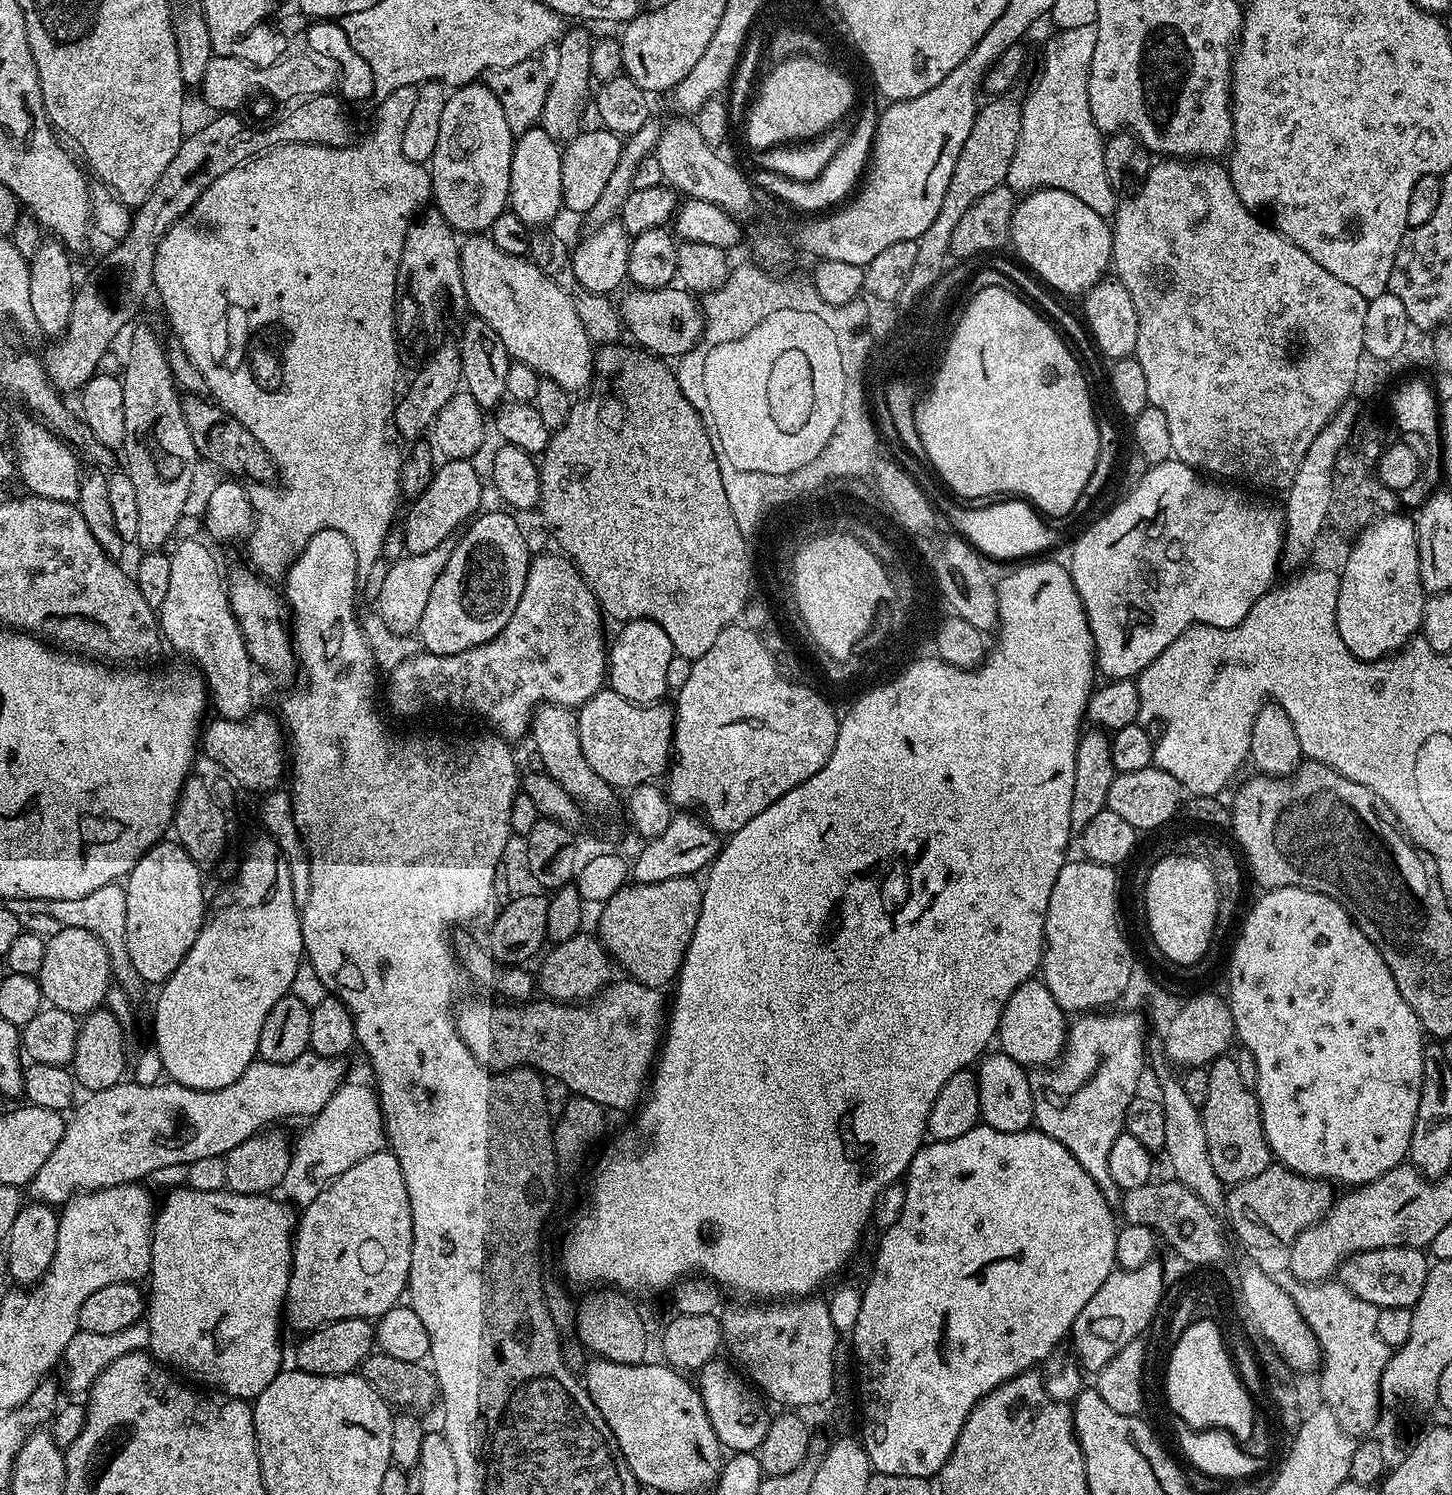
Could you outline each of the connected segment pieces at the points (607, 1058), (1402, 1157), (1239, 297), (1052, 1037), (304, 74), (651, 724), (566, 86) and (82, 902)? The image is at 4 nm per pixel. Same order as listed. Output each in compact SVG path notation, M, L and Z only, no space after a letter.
M623 979L609 984L599 996L587 1002L539 998L531 1002L491 1004L488 1000L468 1000L455 1009L456 1029L470 1054L474 1054L484 1068L491 1068L493 1072L535 1068L545 1077L553 1076L558 1083L565 1084L569 1093L593 1099L605 1110L635 1109L645 1095L666 1032L666 996L664 1000L665 993L659 988L647 988L637 980Z
M1273 888L1263 895L1249 910L1240 928L1240 937L1232 948L1232 961L1228 964L1226 975L1230 980L1227 1002L1236 1027L1235 1039L1250 1050L1250 1054L1254 1054L1254 1062L1258 1062L1258 1086L1254 1091L1260 1103L1266 1142L1273 1157L1299 1176L1306 1176L1309 1180L1327 1180L1337 1185L1348 1184L1344 1186L1369 1184L1408 1160L1414 1118L1418 1118L1418 1098L1422 1098L1426 1033L1420 1026L1418 1014L1414 1014L1414 1010L1406 1006L1406 998L1398 994L1398 982L1394 982L1394 974L1390 974L1386 962L1382 962L1380 951L1373 946L1370 938L1366 938L1366 934L1362 934L1348 911L1334 902L1334 898L1309 888Z
M1164 158L1153 163L1152 169L1143 176L1139 184L1135 189L1136 196L1129 200L1121 199L1111 217L1111 267L1114 269L1115 279L1120 280L1122 286L1130 290L1130 298L1134 298L1134 310L1138 314L1138 342L1134 358L1142 366L1142 374L1146 374L1149 405L1166 414L1173 457L1201 473L1211 474L1228 482L1287 490L1298 470L1298 462L1302 462L1302 458L1306 458L1306 450L1310 450L1310 442L1318 438L1322 426L1330 422L1332 415L1343 404L1349 403L1351 396L1348 395L1356 384L1356 371L1360 372L1362 368L1360 358L1365 355L1362 326L1368 301L1362 294L1358 294L1358 290L1354 290L1354 286L1338 282L1338 278L1334 278L1330 270L1322 270L1322 266L1318 266L1318 262L1314 262L1314 258L1310 258L1306 250L1298 250L1294 242L1287 240L1271 224L1251 212L1242 202L1242 198L1238 198L1223 163L1213 162L1208 158L1199 162L1188 158Z
M1033 978L1022 982L1022 986L1018 986L1014 994L1010 994L1010 1002L1006 1002L1006 1010L1002 1010L998 1048L1014 1058L1014 1062L1024 1065L1025 1069L1051 1066L1059 1061L1064 1051L1069 1027L1066 1014L1060 1009L1058 1002L1054 1002L1054 994L1050 994L1043 979Z
M213 55L210 66L206 66L206 74L202 74L202 82L198 85L198 92L204 95L204 100L216 114L232 114L244 103L249 103L248 95L251 92L263 93L265 97L271 98L277 105L295 106L304 104L310 98L325 95L332 84L328 72L319 68L313 57L292 56L280 61L279 64L272 64L266 69L249 66L239 56L217 56Z
M611 690L595 692L585 704L580 705L576 716L582 755L589 762L590 768L612 789L631 790L637 788L639 784L659 781L667 773L672 762L674 712L666 705L664 702L635 704Z
M569 27L560 37L556 48L556 73L551 73L548 81L548 93L544 109L540 115L540 124L558 142L567 141L581 131L580 119L584 116L584 107L589 107L590 97L594 92L594 77L590 70L590 54L594 36L587 32L587 27Z
M121 883L107 884L98 887L91 894L86 894L83 898L74 899L50 899L46 898L14 898L7 901L7 908L18 914L21 918L26 918L30 914L49 914L58 920L61 927L88 930L94 934L106 948L107 960L110 962L110 970L115 985L119 986L127 994L129 1000L138 1002L146 991L146 985L138 970L134 967L134 962L130 959L130 954L126 947L126 896Z

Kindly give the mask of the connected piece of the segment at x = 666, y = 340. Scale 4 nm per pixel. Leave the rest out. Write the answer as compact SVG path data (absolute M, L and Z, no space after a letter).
M668 285L665 288L634 288L631 291L619 305L621 323L641 349L670 360L684 356L703 339L703 307L686 288Z

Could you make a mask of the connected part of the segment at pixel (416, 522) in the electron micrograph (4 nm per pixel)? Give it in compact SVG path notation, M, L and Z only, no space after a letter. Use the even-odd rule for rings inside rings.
M471 459L447 460L432 474L432 480L426 490L411 501L412 509L404 520L404 550L407 555L417 556L434 550L434 546L449 539L452 531L465 522L471 521L481 511L480 499L484 496L484 488L480 485L480 476ZM480 508L480 509L479 509ZM464 520L464 521L463 521Z

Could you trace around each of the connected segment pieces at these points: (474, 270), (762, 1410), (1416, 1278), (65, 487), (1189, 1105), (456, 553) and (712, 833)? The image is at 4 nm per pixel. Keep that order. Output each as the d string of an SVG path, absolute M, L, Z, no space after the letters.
M472 234L461 243L460 265L467 307L472 307L476 311L473 313L496 331L498 338L502 338L502 346L506 346L509 357L515 363L530 366L540 377L558 382L558 386L570 394L583 393L593 383L594 344L588 339L588 332L578 318L578 310L574 310L570 294L566 294L562 286L555 284L531 259L498 250L488 234Z
M715 1358L701 1367L696 1376L696 1385L706 1406L707 1417L710 1418L715 1436L721 1445L731 1453L753 1453L765 1440L770 1412L766 1410L767 1403L761 1393L727 1359L725 1360Z
M1419 1248L1366 1250L1354 1254L1340 1265L1338 1280L1351 1292L1358 1294L1358 1298L1370 1302L1378 1309L1412 1308L1418 1298L1422 1298L1422 1286L1426 1286L1429 1267L1429 1257Z
M35 419L16 420L14 424L15 471L18 480L25 484L27 491L33 496L54 498L58 502L71 504L78 498L80 478L82 475L81 461L77 453L60 436L56 435L47 425Z
M1164 1076L1160 1080L1158 1099L1164 1108L1166 1118L1166 1142L1162 1149L1168 1155L1168 1164L1172 1167L1171 1175L1189 1190L1206 1206L1219 1209L1226 1200L1226 1185L1214 1174L1214 1165L1210 1162L1210 1150L1206 1146L1206 1126L1201 1109L1186 1094L1183 1083L1172 1076Z
M507 511L477 515L467 525L468 533L455 541L450 558L430 590L426 611L422 614L418 639L436 656L449 656L470 650L492 640L510 622L526 574L530 551L516 520Z
M680 810L673 815L670 826L666 826L664 833L656 840L647 841L643 847L637 854L636 861L631 861L631 879L637 884L657 884L670 878L703 873L720 853L722 836L699 815Z

